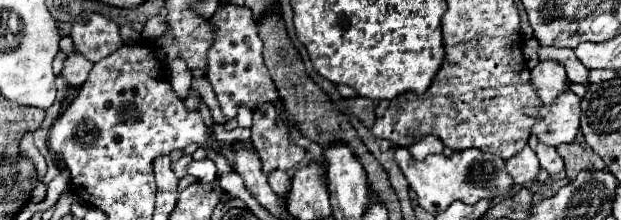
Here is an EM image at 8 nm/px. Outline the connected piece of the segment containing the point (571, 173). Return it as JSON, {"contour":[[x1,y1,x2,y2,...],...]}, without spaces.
{"contour":[[574,141,568,145,556,147,560,157,566,163,566,177,572,181,580,171,584,169,604,169,604,161,584,143,584,141]]}

